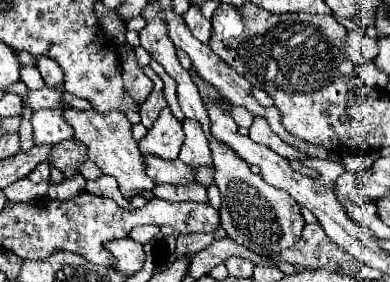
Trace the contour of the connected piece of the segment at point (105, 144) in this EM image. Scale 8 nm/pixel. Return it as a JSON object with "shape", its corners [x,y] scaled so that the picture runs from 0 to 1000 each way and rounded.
{"shape":[[[167,387],[162,422],[187,450],[187,493],[223,514],[223,564],[238,571],[269,621],[285,621],[305,649],[305,677],[321,706],[336,706],[351,677],[387,677],[397,649],[372,621],[367,550],[351,521],[351,500],[336,486],[336,436],[321,401],[254,401],[254,394],[203,394]]]}

